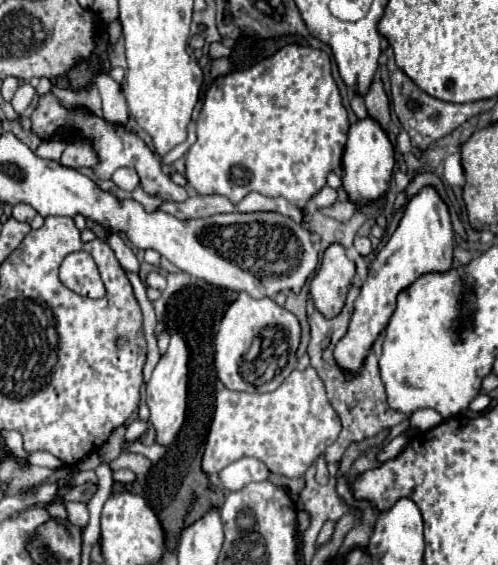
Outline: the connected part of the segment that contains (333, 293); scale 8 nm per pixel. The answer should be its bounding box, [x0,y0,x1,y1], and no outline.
[309,242,355,318]

